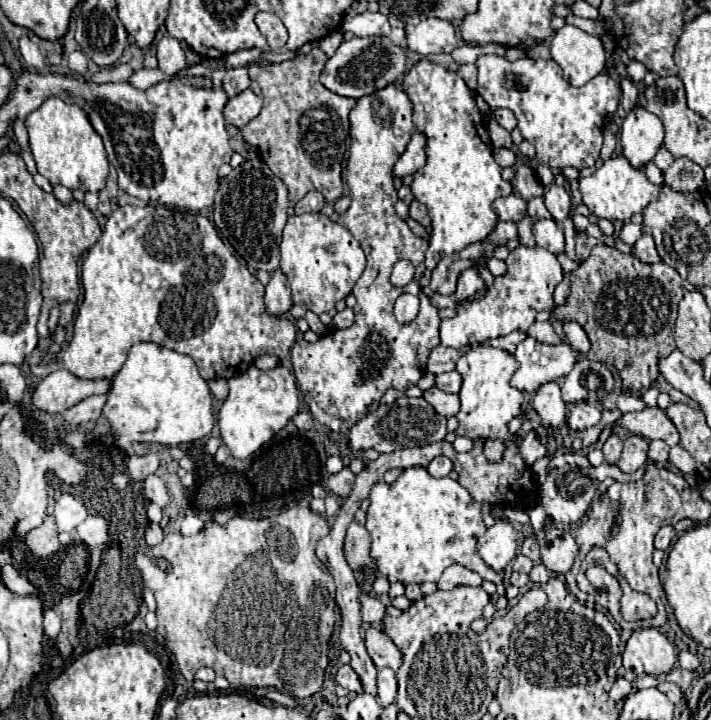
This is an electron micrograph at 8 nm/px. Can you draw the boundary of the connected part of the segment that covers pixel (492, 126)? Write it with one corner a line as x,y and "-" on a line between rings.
492,118
488,122
488,134
490,134
490,140
494,146
506,146
506,148
512,148
512,140
510,140
510,132
504,130
502,126
498,126
498,122

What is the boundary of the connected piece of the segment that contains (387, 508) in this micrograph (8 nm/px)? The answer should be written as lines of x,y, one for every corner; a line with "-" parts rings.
422,466
402,470
394,484
376,482
370,490
370,508
366,528
372,536
370,556
378,564
378,572
390,582
424,584
438,582
444,568
460,564
478,572
484,580
498,584
502,576
478,558
476,538
486,532
482,506
470,492
452,478
434,478

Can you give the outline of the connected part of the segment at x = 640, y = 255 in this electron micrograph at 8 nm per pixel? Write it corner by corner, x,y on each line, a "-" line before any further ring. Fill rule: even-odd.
642,234
642,236
638,238
638,242
632,246
632,254
634,254
638,260
646,262
646,264
660,262
660,256
658,256
656,246
654,246
654,238
648,236
648,234

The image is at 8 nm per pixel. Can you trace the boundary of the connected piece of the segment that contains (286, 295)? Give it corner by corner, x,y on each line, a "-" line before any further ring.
276,270
266,286
266,296
264,296
266,308
270,314
280,316
284,312
288,312
292,308
290,302
290,284
286,274
282,274
282,270

